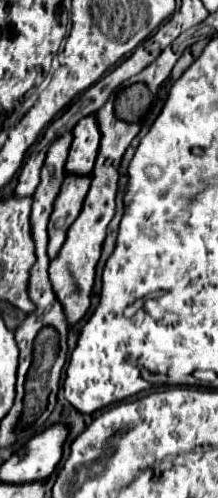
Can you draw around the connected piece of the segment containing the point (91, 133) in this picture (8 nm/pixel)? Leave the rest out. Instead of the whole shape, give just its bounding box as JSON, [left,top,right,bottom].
[66,114,100,174]

